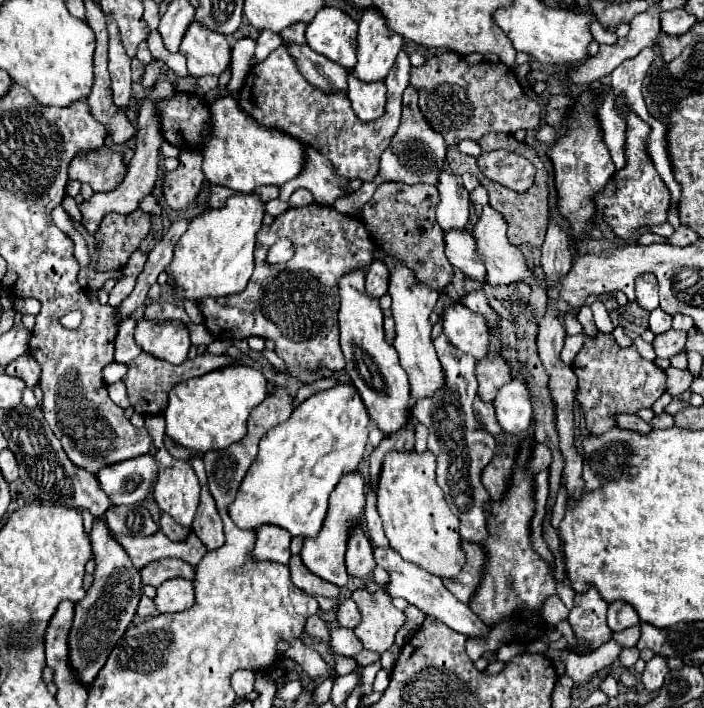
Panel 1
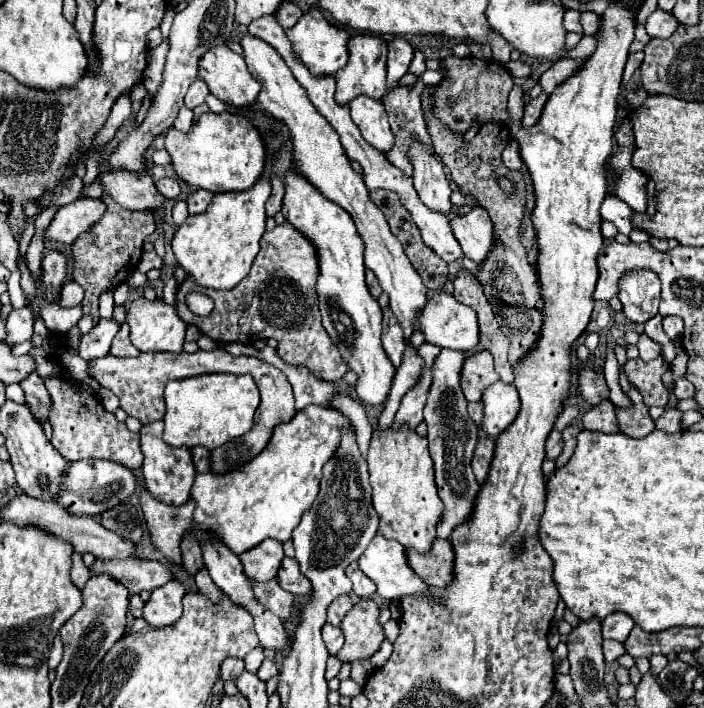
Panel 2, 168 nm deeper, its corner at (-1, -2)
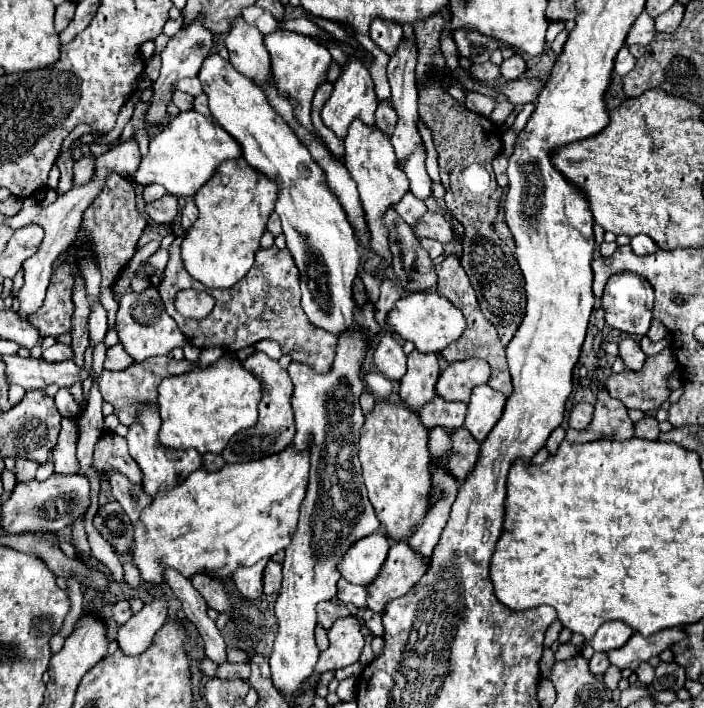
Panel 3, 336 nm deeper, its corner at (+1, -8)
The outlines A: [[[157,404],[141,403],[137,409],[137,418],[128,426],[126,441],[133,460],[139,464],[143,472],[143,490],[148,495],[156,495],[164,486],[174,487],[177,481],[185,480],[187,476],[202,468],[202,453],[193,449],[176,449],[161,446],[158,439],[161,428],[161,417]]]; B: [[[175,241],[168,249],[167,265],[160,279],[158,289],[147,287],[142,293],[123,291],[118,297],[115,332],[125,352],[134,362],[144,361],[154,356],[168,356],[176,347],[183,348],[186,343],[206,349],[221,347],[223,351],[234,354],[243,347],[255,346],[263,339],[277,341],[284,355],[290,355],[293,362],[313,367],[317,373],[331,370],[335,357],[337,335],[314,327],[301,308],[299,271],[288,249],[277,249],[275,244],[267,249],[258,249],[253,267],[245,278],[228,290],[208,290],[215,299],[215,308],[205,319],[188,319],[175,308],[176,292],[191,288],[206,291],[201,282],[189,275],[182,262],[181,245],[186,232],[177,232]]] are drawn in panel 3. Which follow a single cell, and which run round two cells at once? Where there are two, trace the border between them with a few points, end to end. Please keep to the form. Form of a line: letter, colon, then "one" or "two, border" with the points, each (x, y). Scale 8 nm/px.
A: one
B: two, border (158, 289), (164, 309), (176, 322), (187, 342)

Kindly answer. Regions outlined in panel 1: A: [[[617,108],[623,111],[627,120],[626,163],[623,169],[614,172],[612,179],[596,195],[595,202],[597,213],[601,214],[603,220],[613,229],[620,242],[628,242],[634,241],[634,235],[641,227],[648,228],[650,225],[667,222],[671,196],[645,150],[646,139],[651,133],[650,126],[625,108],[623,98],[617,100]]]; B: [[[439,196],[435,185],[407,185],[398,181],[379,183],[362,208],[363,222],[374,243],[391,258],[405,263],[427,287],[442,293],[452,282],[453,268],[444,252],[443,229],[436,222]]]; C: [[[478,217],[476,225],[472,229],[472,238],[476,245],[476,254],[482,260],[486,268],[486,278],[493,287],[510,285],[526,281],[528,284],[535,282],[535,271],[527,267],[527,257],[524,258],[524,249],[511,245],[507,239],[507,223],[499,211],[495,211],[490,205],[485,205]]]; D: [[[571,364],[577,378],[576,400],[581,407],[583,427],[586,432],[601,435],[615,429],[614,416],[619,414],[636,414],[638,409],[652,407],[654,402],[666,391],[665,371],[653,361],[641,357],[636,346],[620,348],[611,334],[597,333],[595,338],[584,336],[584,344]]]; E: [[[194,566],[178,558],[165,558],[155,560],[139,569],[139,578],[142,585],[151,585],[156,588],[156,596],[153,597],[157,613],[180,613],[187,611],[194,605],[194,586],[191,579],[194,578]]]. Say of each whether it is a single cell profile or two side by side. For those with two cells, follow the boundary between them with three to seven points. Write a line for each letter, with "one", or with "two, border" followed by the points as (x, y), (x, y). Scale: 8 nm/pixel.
A: one
B: one
C: one
D: one
E: two, border (190, 580), (188, 578), (174, 577), (165, 580), (156, 588)

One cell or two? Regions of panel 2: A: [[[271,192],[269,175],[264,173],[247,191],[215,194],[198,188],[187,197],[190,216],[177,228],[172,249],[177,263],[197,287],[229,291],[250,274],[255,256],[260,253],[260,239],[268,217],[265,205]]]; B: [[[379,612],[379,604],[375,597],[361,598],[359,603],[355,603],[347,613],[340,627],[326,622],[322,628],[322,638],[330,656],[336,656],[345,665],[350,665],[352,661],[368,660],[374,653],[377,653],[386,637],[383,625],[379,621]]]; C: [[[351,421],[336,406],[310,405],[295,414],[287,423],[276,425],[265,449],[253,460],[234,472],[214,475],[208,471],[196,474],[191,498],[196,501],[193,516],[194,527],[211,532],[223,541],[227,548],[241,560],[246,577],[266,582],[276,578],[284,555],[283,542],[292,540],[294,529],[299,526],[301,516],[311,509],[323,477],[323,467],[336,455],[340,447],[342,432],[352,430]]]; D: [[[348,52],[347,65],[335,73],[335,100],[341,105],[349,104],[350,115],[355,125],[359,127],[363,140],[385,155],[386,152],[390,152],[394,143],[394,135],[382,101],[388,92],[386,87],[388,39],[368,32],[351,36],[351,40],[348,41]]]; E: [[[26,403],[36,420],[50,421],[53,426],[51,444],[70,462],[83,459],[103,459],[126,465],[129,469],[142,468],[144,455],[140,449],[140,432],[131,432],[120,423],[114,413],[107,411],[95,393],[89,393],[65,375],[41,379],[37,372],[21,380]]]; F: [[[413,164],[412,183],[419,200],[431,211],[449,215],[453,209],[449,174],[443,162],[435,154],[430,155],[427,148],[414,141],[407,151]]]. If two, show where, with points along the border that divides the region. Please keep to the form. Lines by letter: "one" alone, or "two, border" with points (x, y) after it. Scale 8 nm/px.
A: two, border (215, 194), (205, 210), (190, 215)
B: two, border (340, 627), (344, 640), (336, 656)
C: two, border (282, 542), (278, 539), (267, 537), (238, 556)
D: two, border (381, 100), (358, 94), (349, 104)
E: two, border (44, 381), (51, 402), (47, 418)
F: one

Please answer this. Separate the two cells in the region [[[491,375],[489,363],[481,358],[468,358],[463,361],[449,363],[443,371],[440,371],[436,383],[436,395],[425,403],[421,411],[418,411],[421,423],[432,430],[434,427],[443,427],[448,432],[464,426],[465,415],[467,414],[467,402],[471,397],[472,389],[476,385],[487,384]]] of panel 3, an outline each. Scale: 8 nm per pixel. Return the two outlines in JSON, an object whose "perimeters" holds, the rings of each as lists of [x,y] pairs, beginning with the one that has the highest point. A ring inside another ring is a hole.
{"perimeters":[[[[468,358],[449,363],[440,371],[436,395],[445,401],[467,404],[476,385],[487,384],[491,375],[489,363],[481,358]]],[[[435,395],[429,403],[425,403],[418,414],[426,428],[432,430],[441,426],[451,432],[464,426],[467,405],[462,402],[445,401],[439,395]]]]}

